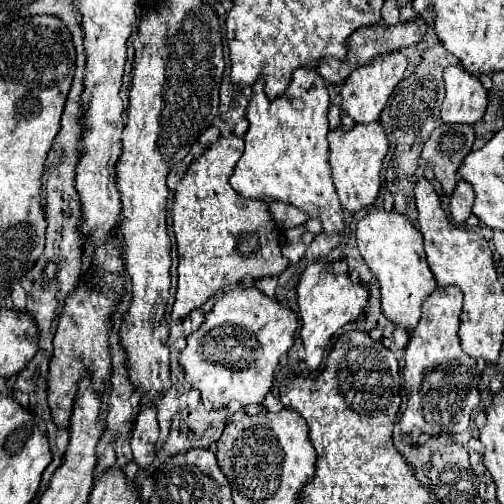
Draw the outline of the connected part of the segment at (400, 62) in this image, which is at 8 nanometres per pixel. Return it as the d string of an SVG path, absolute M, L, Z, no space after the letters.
M389 52L389 54L381 54L379 58L373 58L369 64L357 68L345 82L341 96L341 110L347 112L355 122L375 122L379 120L381 110L385 108L395 84L403 78L403 72L407 68L407 58L401 52Z

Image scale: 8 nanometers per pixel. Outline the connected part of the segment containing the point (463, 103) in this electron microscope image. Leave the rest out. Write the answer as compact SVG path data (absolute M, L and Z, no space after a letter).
M463 66L445 70L445 100L441 106L441 120L445 124L475 124L483 118L487 108L487 90L477 76L471 76Z

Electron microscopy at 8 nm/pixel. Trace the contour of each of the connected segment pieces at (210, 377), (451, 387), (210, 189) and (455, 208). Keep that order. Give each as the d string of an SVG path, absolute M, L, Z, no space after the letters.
M237 286L221 296L215 298L213 308L205 314L205 322L195 330L191 336L187 336L187 348L179 354L179 362L185 370L185 378L201 392L201 400L211 402L213 406L225 408L229 400L239 400L241 406L247 404L261 404L271 390L273 374L279 364L279 358L287 354L287 350L293 346L293 336L299 322L295 312L281 304L275 298L269 298L257 288L243 288Z
M457 286L435 288L423 302L423 316L417 328L411 332L409 344L405 346L403 380L405 380L405 392L407 392L407 406L399 422L403 432L411 432L413 428L419 428L421 432L435 436L439 432L457 434L469 426L471 414L479 404L479 374L475 370L475 360L467 356L459 344L457 330L459 330L461 306L463 306L463 294Z
M229 134L221 136L215 144L211 144L197 160L193 160L179 180L175 188L175 202L173 202L173 230L179 248L179 286L175 304L171 310L171 318L185 318L191 310L199 308L207 298L215 296L217 290L223 290L227 284L243 282L245 278L263 278L263 276L279 276L287 266L289 260L281 254L281 234L275 226L275 220L269 212L269 202L265 200L249 200L235 194L229 184L229 176L243 152L243 138Z
M459 180L457 188L451 196L451 204L449 204L449 212L451 212L451 218L455 224L463 224L471 216L473 200L475 200L473 186L469 186L469 182Z

